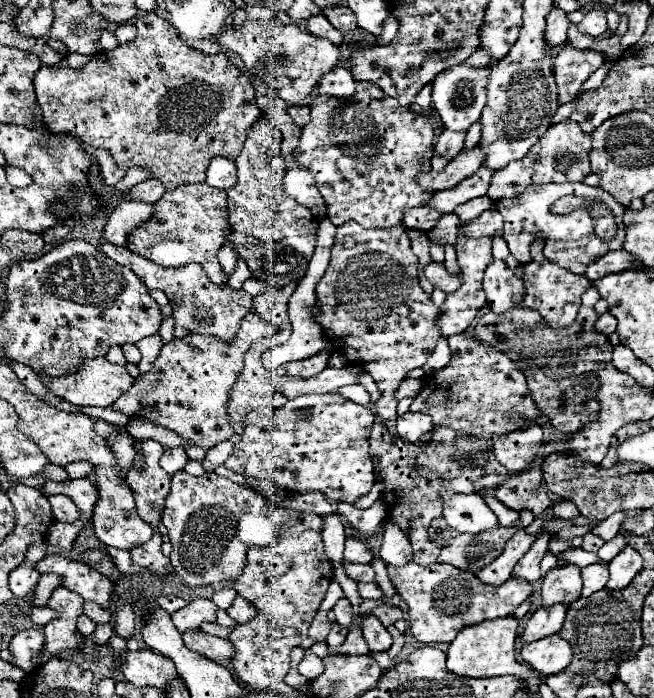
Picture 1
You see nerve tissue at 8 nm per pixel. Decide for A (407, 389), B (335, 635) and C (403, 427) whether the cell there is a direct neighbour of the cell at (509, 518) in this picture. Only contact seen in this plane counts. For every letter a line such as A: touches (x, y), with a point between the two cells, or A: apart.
A: apart
B: apart
C: apart

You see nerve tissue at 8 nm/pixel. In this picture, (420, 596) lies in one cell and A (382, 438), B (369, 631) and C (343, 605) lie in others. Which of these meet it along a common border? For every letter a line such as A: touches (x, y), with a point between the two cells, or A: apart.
A: touches (424, 565)
B: apart
C: apart

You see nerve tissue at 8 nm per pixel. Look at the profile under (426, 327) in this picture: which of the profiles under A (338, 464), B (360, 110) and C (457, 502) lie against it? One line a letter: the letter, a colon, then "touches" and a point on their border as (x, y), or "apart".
A: touches (374, 413)
B: touches (367, 227)
C: apart

